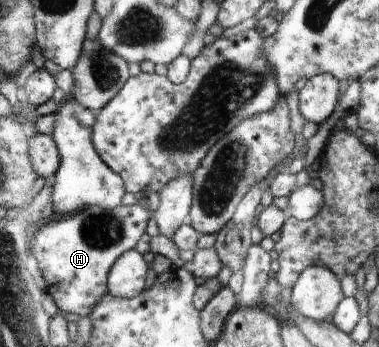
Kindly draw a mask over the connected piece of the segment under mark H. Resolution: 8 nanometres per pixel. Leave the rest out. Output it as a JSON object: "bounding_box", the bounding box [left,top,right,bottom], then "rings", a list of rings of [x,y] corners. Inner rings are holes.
{"bounding_box":[32,201,152,317],"rings":[[[140,201],[136,205],[121,204],[112,209],[88,207],[86,211],[48,223],[36,233],[32,253],[48,283],[48,293],[64,313],[78,317],[90,315],[109,293],[108,279],[114,263],[125,251],[135,249],[152,212]]]}

